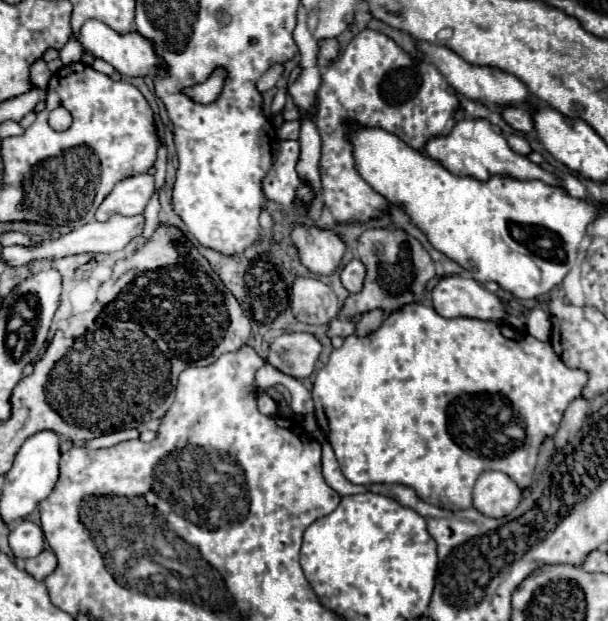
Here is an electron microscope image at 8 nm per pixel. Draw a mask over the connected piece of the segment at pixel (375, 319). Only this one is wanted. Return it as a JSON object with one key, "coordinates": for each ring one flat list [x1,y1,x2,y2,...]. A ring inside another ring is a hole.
{"coordinates":[[380,309,364,313,362,319,358,321,358,331,356,331,356,335,358,335,358,337,364,337,364,335,376,331,376,329,384,323,384,319,386,319,386,313,380,313]]}

